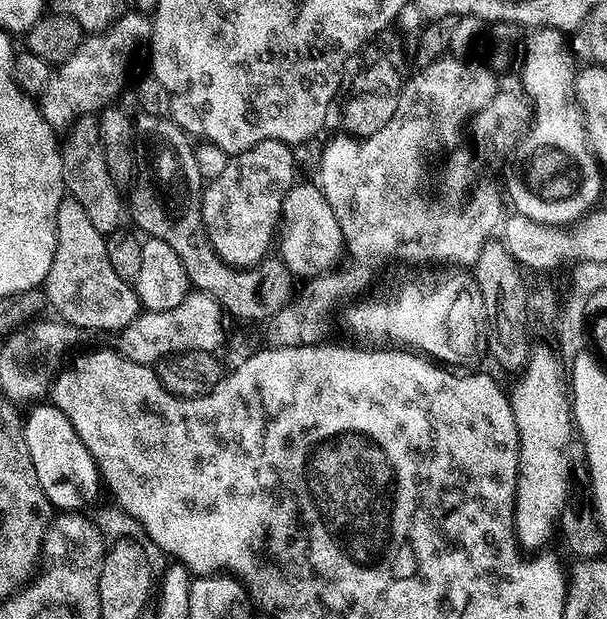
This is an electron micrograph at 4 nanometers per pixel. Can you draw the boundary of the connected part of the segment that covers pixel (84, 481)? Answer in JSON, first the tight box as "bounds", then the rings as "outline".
{"bounds":[23,403,101,510],"outline":[[[39,403],[32,409],[35,410],[31,414],[26,414],[23,430],[25,443],[29,443],[29,455],[33,459],[33,471],[37,471],[37,483],[41,483],[41,491],[45,491],[49,503],[56,510],[82,510],[83,493],[91,497],[101,489],[99,468],[85,443],[81,443],[77,431],[73,431],[73,423],[69,423],[67,416],[55,404]]]}

